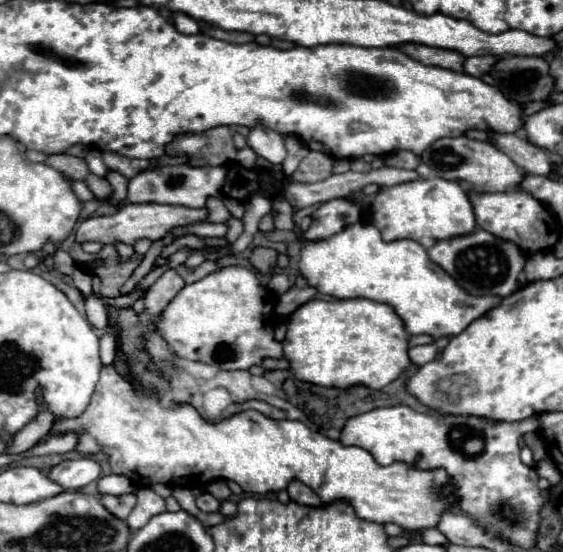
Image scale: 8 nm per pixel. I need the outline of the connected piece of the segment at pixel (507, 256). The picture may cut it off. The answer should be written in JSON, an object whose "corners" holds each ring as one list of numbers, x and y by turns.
{"corners":[[476,229,470,235,438,241,428,249,428,255,438,263,466,293,470,295,502,295,508,297,518,289,518,273,524,267,524,251,510,241,504,241,488,231]]}

